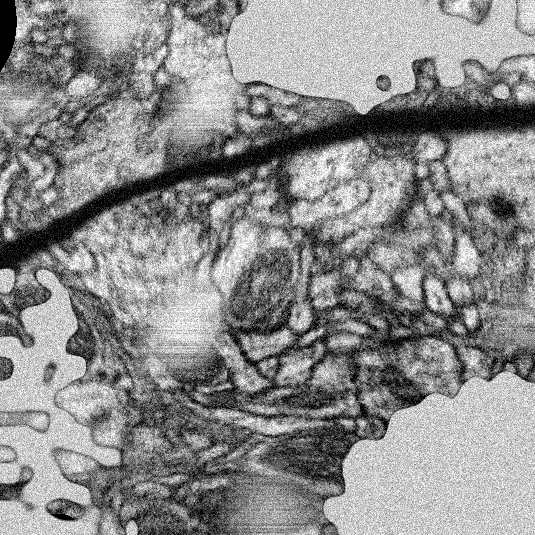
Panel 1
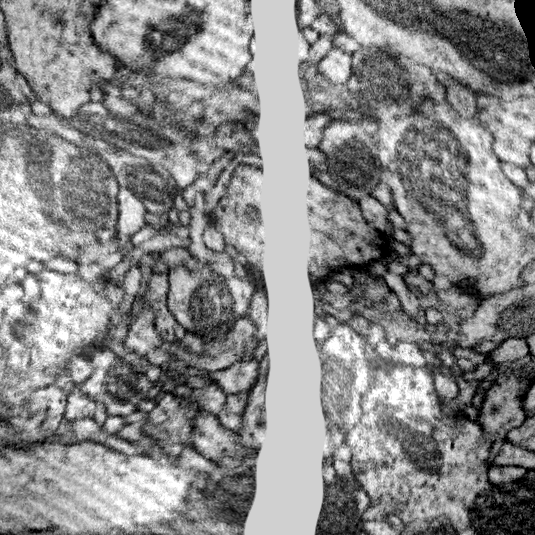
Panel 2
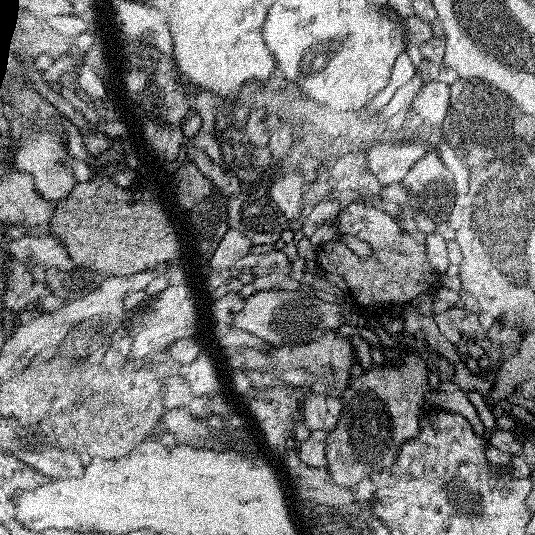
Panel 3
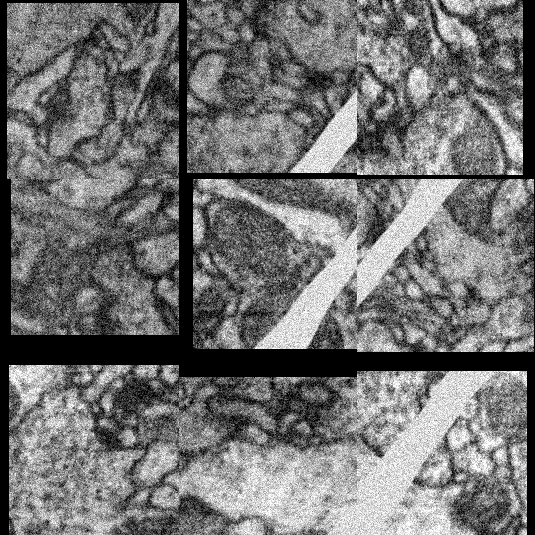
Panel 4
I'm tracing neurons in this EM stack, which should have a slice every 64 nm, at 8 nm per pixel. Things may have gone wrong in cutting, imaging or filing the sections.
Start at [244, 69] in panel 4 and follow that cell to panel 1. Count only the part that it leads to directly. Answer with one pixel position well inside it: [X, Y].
[258, 285]

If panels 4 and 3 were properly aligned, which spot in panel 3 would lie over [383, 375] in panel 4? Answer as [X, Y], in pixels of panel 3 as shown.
[258, 399]

